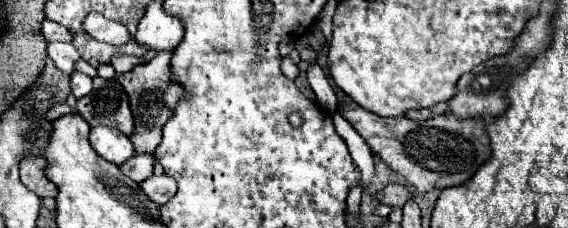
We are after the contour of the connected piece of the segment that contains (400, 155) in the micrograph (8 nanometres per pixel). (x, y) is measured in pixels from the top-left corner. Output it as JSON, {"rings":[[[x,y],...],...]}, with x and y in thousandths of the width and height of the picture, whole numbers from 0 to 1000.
{"rings":[[[611,439],[604,465],[597,465],[597,491],[639,596],[650,649],[738,842],[822,798],[843,719],[850,719],[864,675],[850,526],[805,526],[801,509],[787,500],[755,518],[748,535],[731,535],[713,509],[674,518],[646,491],[621,439]]]}

